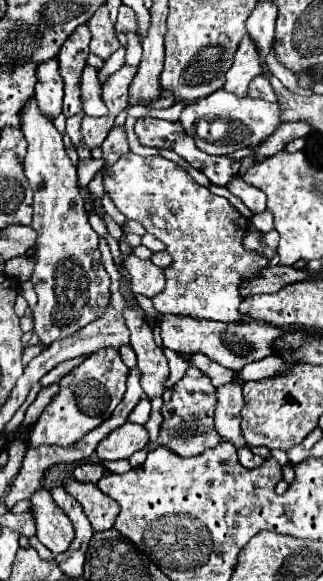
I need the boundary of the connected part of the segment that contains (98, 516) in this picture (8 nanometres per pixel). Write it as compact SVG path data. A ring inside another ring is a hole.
M66 479L64 483L66 491L82 505L86 517L90 519L94 531L106 531L114 527L116 515L120 513L120 507L116 501L106 497L96 485L92 483L78 483L76 479Z

